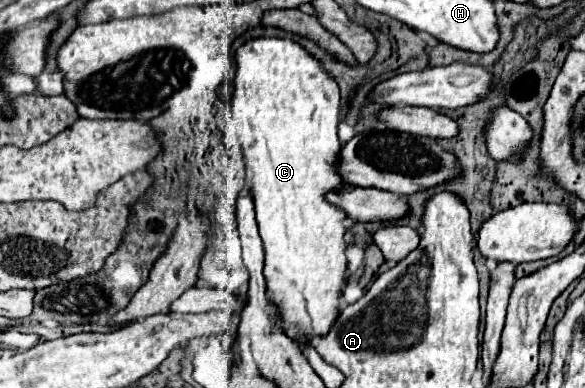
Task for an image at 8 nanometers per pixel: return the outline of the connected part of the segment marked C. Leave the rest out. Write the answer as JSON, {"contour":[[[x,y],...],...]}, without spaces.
{"contour":[[[261,36],[261,38],[251,38],[247,40],[235,54],[235,80],[233,80],[233,96],[231,96],[231,112],[233,118],[237,122],[237,134],[243,146],[243,156],[247,162],[247,176],[249,176],[249,184],[251,184],[251,192],[253,192],[253,200],[255,200],[255,212],[257,212],[257,224],[259,224],[259,234],[263,238],[263,246],[265,246],[265,280],[267,280],[267,288],[271,290],[269,300],[279,306],[279,310],[283,312],[283,330],[295,338],[297,342],[305,336],[305,338],[313,338],[319,334],[329,332],[329,326],[333,324],[333,318],[337,318],[339,314],[339,294],[343,290],[343,282],[345,282],[345,270],[347,270],[347,258],[345,258],[345,232],[347,228],[341,224],[345,218],[345,212],[341,212],[339,208],[331,206],[329,202],[325,202],[323,194],[327,194],[329,190],[337,190],[341,186],[341,176],[337,174],[335,162],[337,162],[337,150],[341,148],[341,142],[337,138],[337,124],[339,124],[339,86],[335,82],[335,78],[331,76],[331,72],[325,70],[325,66],[313,56],[309,54],[299,42],[291,40],[291,38],[279,38],[279,36]]]}

